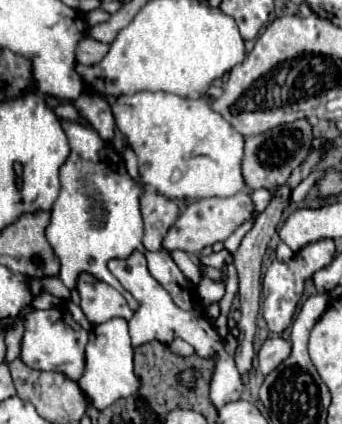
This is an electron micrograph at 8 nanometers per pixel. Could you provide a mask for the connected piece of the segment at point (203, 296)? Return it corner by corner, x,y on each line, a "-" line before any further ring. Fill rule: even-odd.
202,271
202,277
200,277
200,283
198,283
198,299
202,301
202,305
210,305
214,301
220,301
226,293
226,287
222,281
212,281
204,271

